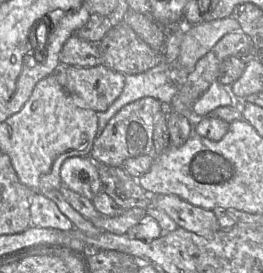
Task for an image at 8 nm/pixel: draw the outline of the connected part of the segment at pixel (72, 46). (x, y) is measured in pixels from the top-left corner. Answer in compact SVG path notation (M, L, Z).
M72 35L63 45L59 61L61 65L76 67L97 66L101 64L99 45Z

